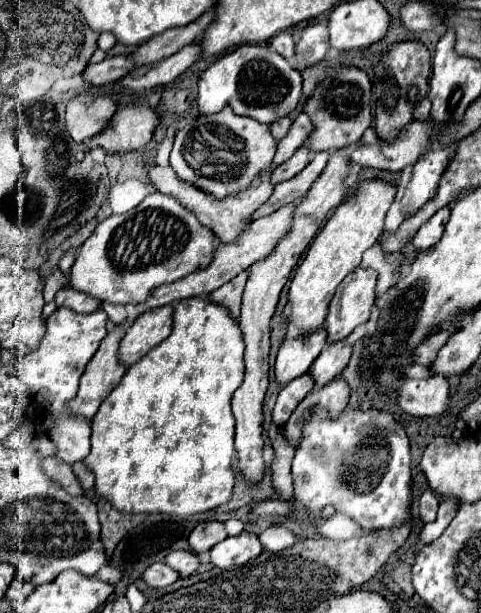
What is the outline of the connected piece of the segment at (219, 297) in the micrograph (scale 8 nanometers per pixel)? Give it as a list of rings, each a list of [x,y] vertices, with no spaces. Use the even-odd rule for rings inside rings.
[[[247,271],[239,273],[235,279],[231,279],[229,283],[225,283],[223,287],[215,289],[211,295],[207,295],[211,301],[227,307],[231,311],[233,317],[239,317],[239,307],[241,307],[241,295],[243,295],[243,287],[247,281]]]

